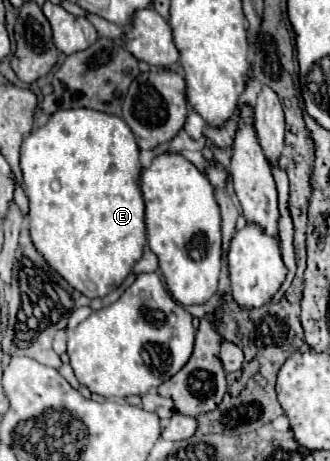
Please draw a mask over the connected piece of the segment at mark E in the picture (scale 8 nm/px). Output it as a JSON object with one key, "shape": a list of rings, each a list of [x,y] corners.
{"shape":[[[88,108],[60,109],[56,111],[46,125],[42,125],[40,129],[32,131],[24,143],[22,143],[22,153],[20,153],[20,167],[24,173],[24,185],[26,185],[26,195],[30,201],[30,237],[36,245],[36,249],[42,253],[42,257],[48,261],[48,265],[52,269],[56,269],[74,289],[78,289],[80,293],[84,293],[86,297],[94,299],[94,297],[104,297],[110,291],[114,291],[132,271],[132,267],[136,265],[136,261],[142,259],[144,253],[144,245],[146,245],[146,219],[145,205],[142,203],[142,189],[138,187],[138,175],[142,171],[140,165],[140,149],[136,145],[134,133],[130,131],[130,127],[126,127],[124,119],[116,117],[116,115],[106,115],[102,111],[94,111]]]}

